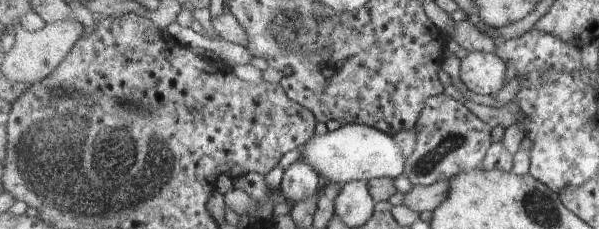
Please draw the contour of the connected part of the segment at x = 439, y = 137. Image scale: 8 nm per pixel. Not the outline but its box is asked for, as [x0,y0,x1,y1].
[403,91,493,186]

